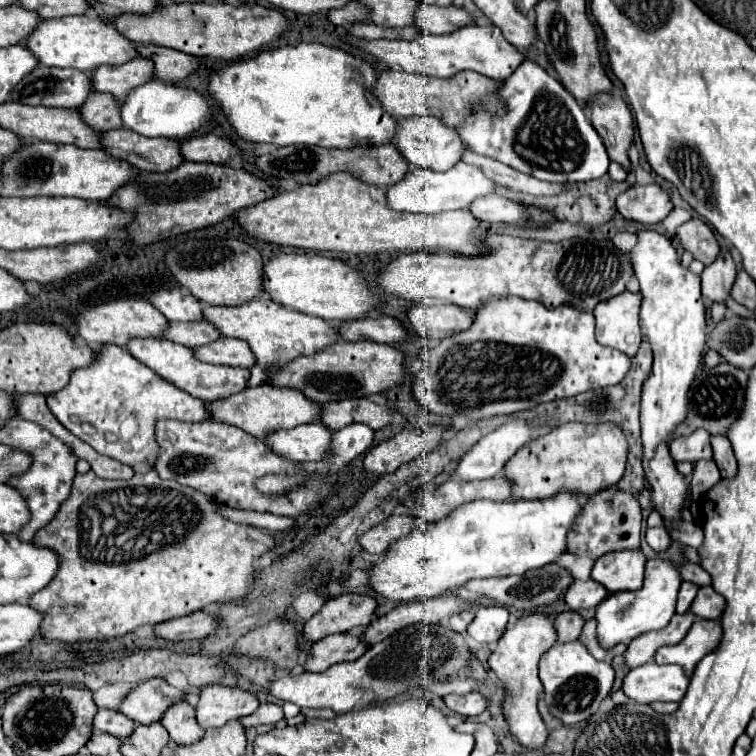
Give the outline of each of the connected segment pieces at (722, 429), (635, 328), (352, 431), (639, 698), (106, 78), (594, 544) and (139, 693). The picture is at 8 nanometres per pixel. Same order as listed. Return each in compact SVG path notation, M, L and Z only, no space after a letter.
M721 363L713 369L703 369L689 391L689 415L687 425L681 423L675 435L691 435L695 429L707 429L711 435L727 435L729 427L739 419L745 403L745 387L749 375L739 367Z
M631 291L599 303L593 311L597 319L597 341L605 347L623 351L629 357L637 355L641 345L639 307L641 293Z
M351 423L349 427L343 427L333 433L333 451L329 455L329 473L335 475L335 471L343 465L355 459L357 455L365 453L373 445L375 431L371 427L365 427L363 423Z
M649 661L631 669L623 679L623 693L637 703L681 701L687 693L689 679L679 665L657 665Z
M135 57L129 63L117 65L117 67L97 67L97 71L91 73L91 81L95 91L111 93L121 103L133 87L139 87L141 83L147 83L153 79L153 61L145 57Z
M601 491L589 497L589 503L583 507L573 531L567 539L567 551L575 555L587 555L597 559L609 551L623 551L623 549L639 549L639 535L641 535L641 509L637 499L631 493L609 493Z
M153 677L153 679L139 683L137 687L133 687L127 693L127 697L121 701L117 711L127 715L129 719L133 719L137 723L149 725L149 723L159 721L163 711L171 703L175 703L183 697L185 697L183 691L175 689L173 685L169 685L161 677Z

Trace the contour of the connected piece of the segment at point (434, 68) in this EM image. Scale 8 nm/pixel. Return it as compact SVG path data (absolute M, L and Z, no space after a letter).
M495 25L479 27L463 27L455 33L449 35L431 35L431 33L421 33L415 41L359 41L351 39L355 45L359 45L363 51L371 53L379 61L387 63L389 67L399 67L407 73L421 73L421 75L431 75L431 77L453 77L461 71L477 71L485 77L491 77L495 81L505 81L523 61L525 55L517 51L505 37L501 35L501 29Z

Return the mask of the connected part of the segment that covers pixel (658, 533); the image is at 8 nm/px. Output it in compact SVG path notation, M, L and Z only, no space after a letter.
M661 525L661 527L653 527L653 529L647 529L647 535L645 535L645 539L647 539L647 543L651 545L651 549L655 551L655 553L661 553L661 551L665 551L669 545L671 545L671 539L669 539L669 533L665 533L667 529Z

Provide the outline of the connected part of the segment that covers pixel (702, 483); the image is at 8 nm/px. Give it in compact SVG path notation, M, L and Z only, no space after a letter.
M699 461L699 463L695 463L693 477L691 477L691 495L695 499L699 499L717 481L721 481L721 475L719 475L719 469L717 469L717 465L713 461Z

